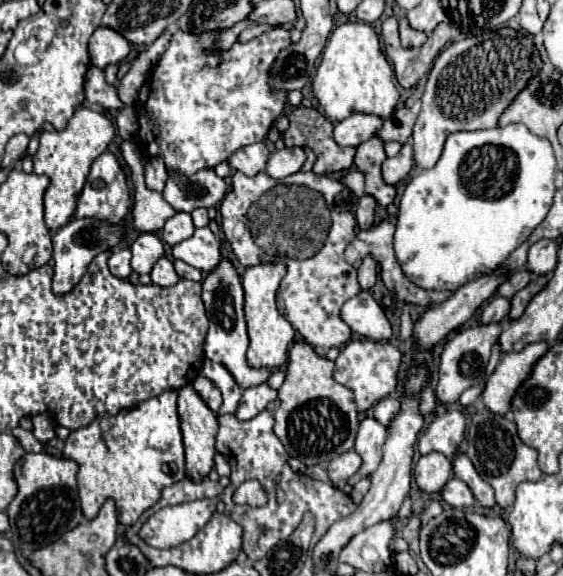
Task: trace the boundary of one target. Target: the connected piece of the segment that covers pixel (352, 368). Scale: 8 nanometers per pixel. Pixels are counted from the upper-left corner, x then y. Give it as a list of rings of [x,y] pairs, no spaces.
[[[353,339],[341,349],[339,357],[335,359],[335,381],[339,381],[341,385],[349,387],[355,393],[355,403],[359,411],[367,411],[379,399],[395,393],[399,365],[401,365],[401,353],[391,343]]]

